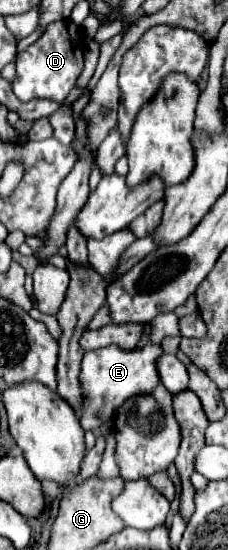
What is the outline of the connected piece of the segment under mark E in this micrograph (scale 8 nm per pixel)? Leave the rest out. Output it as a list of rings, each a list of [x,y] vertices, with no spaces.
[[[115,345],[85,351],[81,361],[81,391],[83,391],[83,405],[81,405],[81,425],[85,431],[97,431],[101,425],[113,421],[115,413],[123,403],[131,397],[151,393],[159,385],[159,373],[157,373],[157,357],[161,355],[161,345],[145,345],[145,349],[133,349],[123,351]]]

